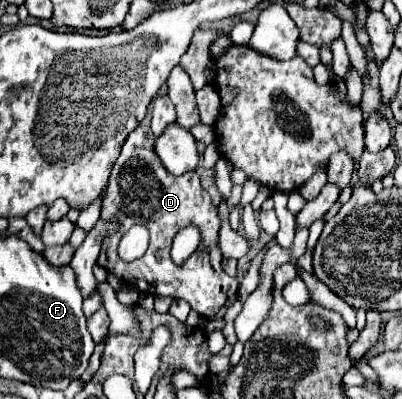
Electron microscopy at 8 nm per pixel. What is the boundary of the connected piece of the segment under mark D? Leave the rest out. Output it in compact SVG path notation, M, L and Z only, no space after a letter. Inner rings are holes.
M141 123L123 143L121 155L113 165L109 177L109 191L103 199L101 217L107 221L111 217L121 219L123 213L123 221L121 229L117 233L107 235L103 243L103 249L107 253L105 269L117 275L127 285L137 287L141 293L185 299L187 303L193 303L195 311L199 311L203 317L221 319L229 309L229 305L237 299L237 279L229 277L221 267L223 261L219 249L221 221L217 217L217 209L213 207L209 193L201 187L199 175L195 171L189 171L181 177L175 177L169 171L165 171L163 163L153 151L153 139L155 137L151 127ZM127 223L141 223L151 231L151 243L147 253L133 263L125 263L123 259L115 257L119 239L127 233ZM189 225L201 231L201 243L197 251L183 265L175 265L169 259L169 247L173 245L173 235L177 235L177 231Z

